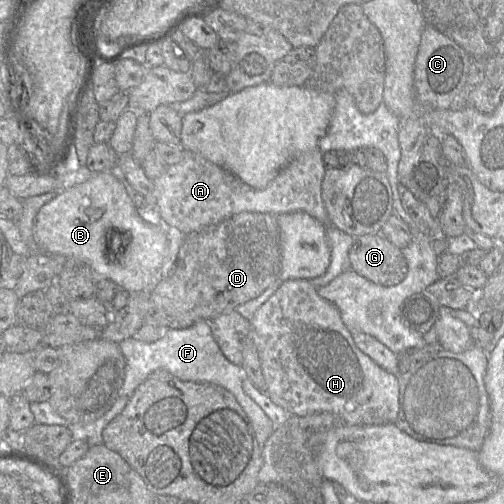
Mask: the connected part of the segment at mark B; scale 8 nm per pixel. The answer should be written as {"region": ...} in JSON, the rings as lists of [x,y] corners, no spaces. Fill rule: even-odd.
{"region":[[[99,172],[45,203],[34,219],[34,237],[47,253],[80,259],[90,266],[97,282],[109,279],[130,293],[150,292],[157,281],[163,279],[160,270],[170,242],[169,229],[158,217],[143,219],[124,184],[111,172]]]}

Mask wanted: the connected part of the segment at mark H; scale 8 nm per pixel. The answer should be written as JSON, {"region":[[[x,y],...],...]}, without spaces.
{"region":[[[291,279],[257,310],[250,321],[250,336],[257,349],[266,383],[266,394],[294,416],[329,412],[345,425],[395,423],[400,410],[397,375],[381,368],[355,344],[337,307],[323,299],[309,280]]]}

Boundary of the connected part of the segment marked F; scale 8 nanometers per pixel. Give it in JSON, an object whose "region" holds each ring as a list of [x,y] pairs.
{"region":[[[199,321],[191,327],[183,329],[169,329],[153,343],[130,337],[122,341],[119,346],[126,362],[125,378],[120,396],[131,397],[137,387],[151,373],[156,370],[166,370],[182,381],[211,383],[232,393],[251,422],[261,448],[277,428],[260,406],[244,392],[243,381],[246,378],[242,366],[233,364],[225,357],[212,334],[210,321]]]}

